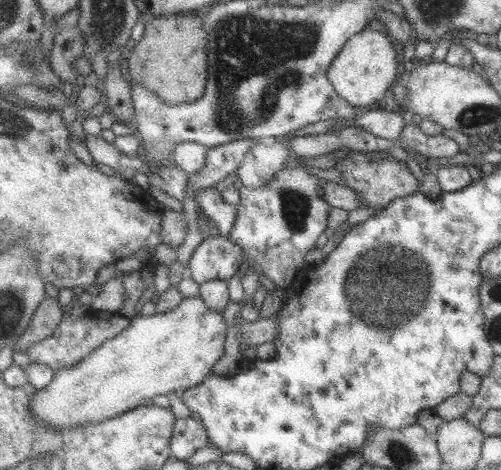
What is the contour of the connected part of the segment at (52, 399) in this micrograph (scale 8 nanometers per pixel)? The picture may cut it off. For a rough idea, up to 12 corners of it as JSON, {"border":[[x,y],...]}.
{"border":[[199,295],[138,314],[31,400],[49,427],[206,380],[227,340]]}

